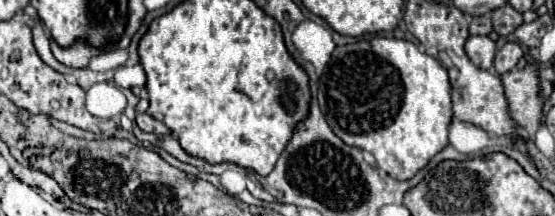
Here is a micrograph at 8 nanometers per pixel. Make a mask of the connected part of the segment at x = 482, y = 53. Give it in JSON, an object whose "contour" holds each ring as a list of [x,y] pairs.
{"contour":[[[470,36],[466,42],[466,54],[474,62],[474,66],[488,70],[494,62],[496,54],[496,42],[488,36]]]}

